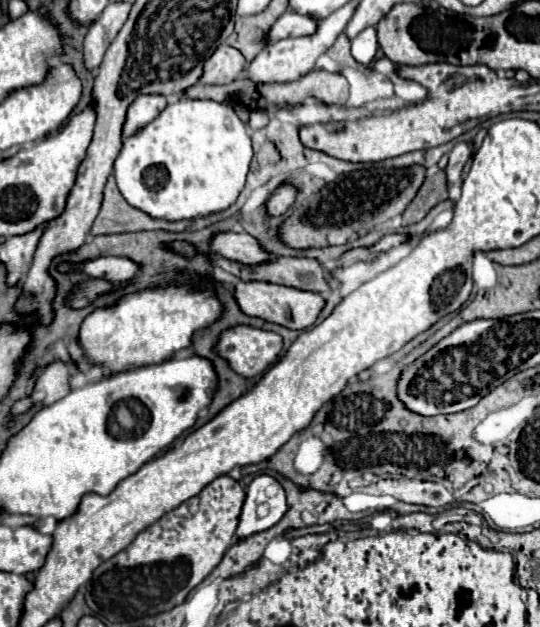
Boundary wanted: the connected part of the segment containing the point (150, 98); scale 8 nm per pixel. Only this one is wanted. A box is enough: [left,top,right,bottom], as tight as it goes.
[124,94,166,136]

